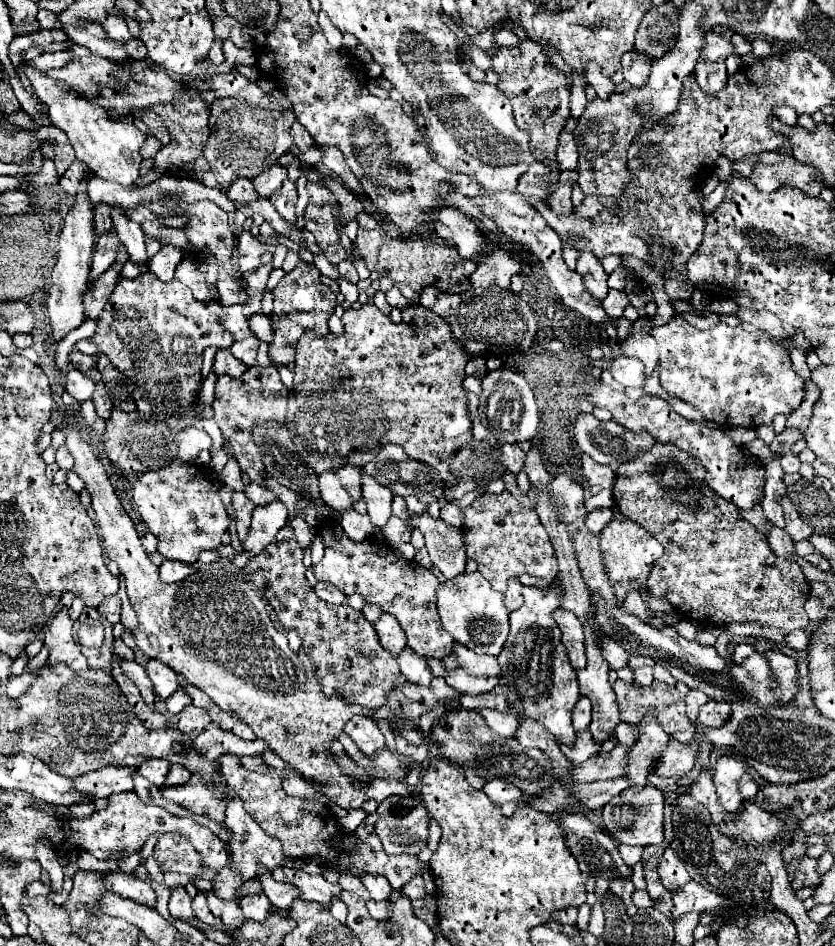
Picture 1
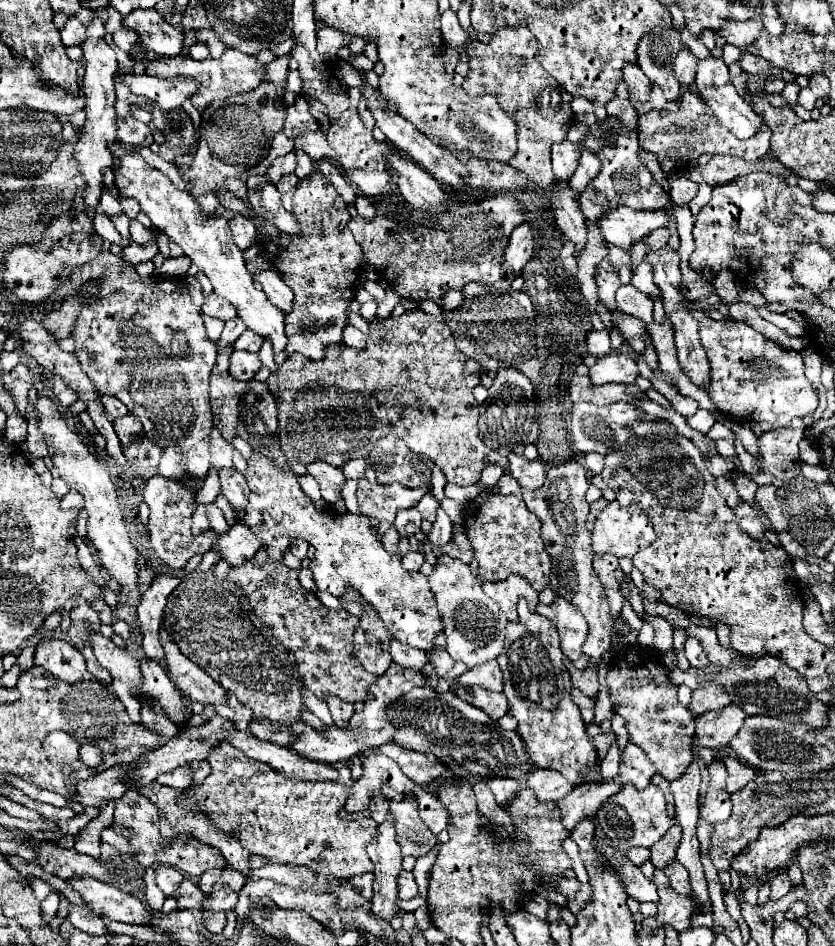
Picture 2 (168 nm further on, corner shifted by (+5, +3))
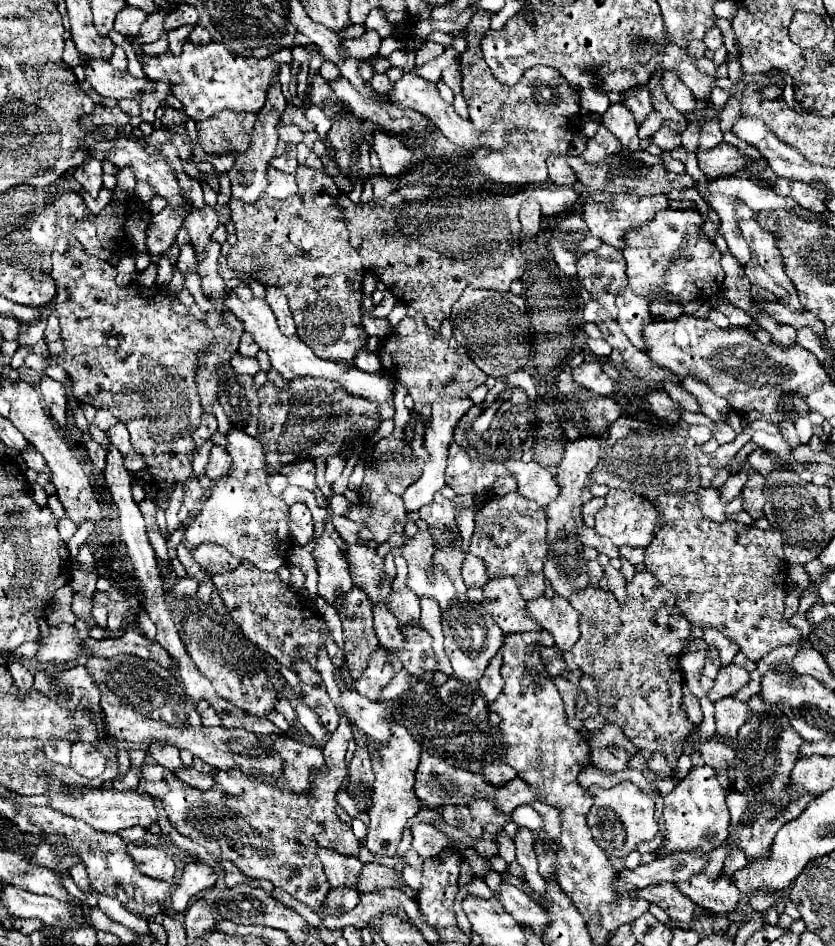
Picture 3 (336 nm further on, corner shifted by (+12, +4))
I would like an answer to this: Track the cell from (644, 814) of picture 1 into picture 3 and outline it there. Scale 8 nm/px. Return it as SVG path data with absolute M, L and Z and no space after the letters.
M624 781L610 789L590 787L590 793L594 793L594 805L588 813L588 825L592 837L604 849L608 859L626 857L638 843L650 841L658 833L658 823L654 821L654 799L634 783Z

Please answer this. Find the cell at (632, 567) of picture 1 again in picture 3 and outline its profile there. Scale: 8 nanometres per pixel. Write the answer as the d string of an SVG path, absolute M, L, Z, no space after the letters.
M610 489L606 495L606 505L596 513L596 533L606 535L612 539L616 547L630 545L630 547L648 547L652 541L652 533L658 525L658 515L656 509L640 495L630 493L630 491L620 491L620 489Z

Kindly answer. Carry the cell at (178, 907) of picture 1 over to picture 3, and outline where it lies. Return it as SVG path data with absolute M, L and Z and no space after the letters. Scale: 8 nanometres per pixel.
M128 843L128 853L132 855L142 875L148 875L152 879L166 881L166 883L174 881L176 865L166 851L156 849L156 847L140 847L136 843Z

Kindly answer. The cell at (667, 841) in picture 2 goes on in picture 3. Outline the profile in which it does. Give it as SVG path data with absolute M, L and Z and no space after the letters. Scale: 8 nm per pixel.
M710 765L692 767L690 773L676 785L676 789L664 797L664 825L666 835L660 847L656 849L658 855L670 855L674 851L688 851L700 847L702 851L712 851L724 843L728 837L730 813L726 807L726 791L720 787L716 773Z

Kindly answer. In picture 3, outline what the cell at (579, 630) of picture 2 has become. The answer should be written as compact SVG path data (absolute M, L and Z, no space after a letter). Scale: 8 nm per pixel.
M538 597L528 601L528 615L554 637L554 647L560 651L568 651L580 637L578 611L562 597Z

